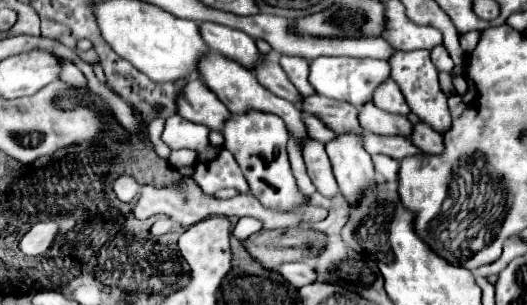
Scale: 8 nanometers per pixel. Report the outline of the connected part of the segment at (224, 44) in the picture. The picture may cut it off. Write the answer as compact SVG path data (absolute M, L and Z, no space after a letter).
M204 21L200 23L200 35L210 51L218 51L248 69L252 69L254 63L260 61L260 51L256 49L254 39L244 31Z

